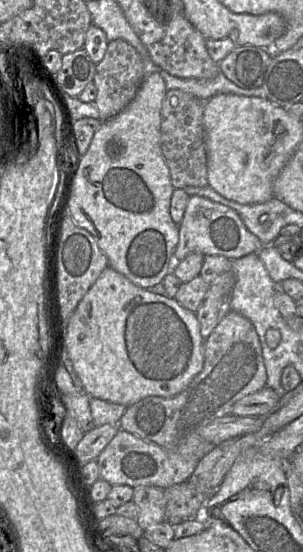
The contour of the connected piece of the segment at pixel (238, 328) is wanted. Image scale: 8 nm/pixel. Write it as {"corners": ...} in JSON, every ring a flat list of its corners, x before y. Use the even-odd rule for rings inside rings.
{"corners":[[229,311,205,339,203,369,194,377,188,387,173,397,148,396,135,404,126,406,119,421,119,428,181,456,196,456,202,459,216,445,203,439,200,435,200,429,216,418,232,415,234,404,243,397,261,390,266,386,266,381,266,367,255,327,244,316]]}

